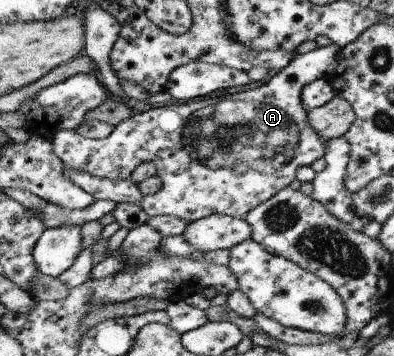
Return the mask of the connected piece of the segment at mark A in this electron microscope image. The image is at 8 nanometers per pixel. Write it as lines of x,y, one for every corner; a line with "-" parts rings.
333,43
306,54
295,55
284,70
258,88
229,95
209,95
184,104
172,101
162,107
152,107
119,122
112,134
102,140
84,138
74,130
60,130
51,138
54,152
63,162
64,169
80,169
80,172
89,172
97,177
130,179
140,164
154,164
163,187
158,194
143,200
142,207
149,217
175,216
191,223
218,213
240,219
288,187
296,178
298,168
310,167
314,161
324,158
328,140
318,136
308,124
308,112
302,104
302,89
319,78
329,78
333,69
337,68
339,54
341,47

